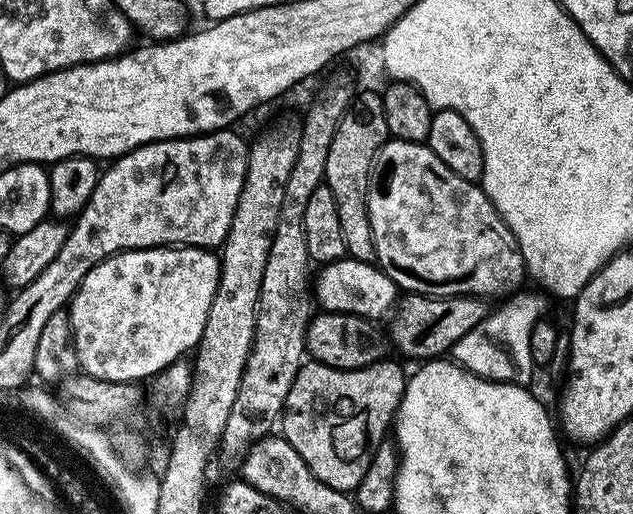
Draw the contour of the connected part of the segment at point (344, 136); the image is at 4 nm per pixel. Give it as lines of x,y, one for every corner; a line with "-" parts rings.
360,91
345,110
337,126
337,134
333,134
333,146
329,146
329,158
325,162
325,187
333,190
333,198
337,202
337,218
341,218
347,256
366,264
375,260
373,230
367,209
367,183
375,154
388,139
382,95
378,91

